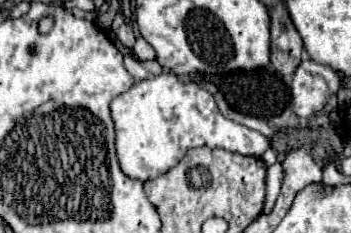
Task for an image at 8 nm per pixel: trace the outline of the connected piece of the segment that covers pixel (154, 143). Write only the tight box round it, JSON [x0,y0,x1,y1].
[110,71,270,181]

